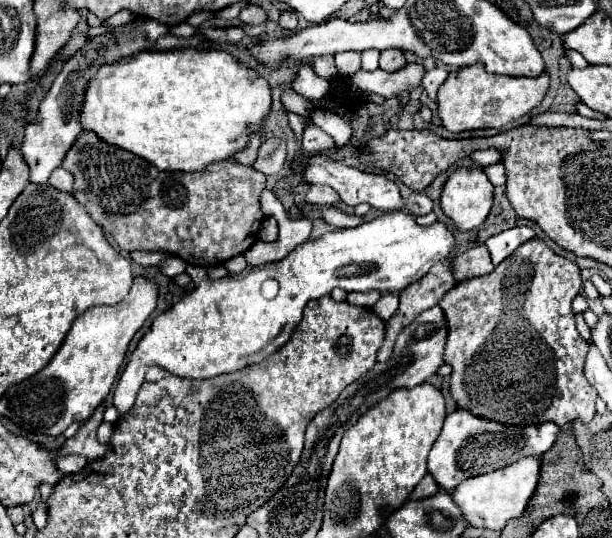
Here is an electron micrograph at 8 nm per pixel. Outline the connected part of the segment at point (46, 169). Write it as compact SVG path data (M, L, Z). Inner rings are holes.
M153 19L139 21L139 25L135 29L131 29L131 31L127 31L127 27L135 27L135 23L125 23L121 27L89 27L87 35L91 37L99 35L99 37L93 37L75 57L71 57L63 65L63 69L55 77L47 97L39 105L37 121L33 121L33 123L29 123L25 127L21 155L23 155L25 163L29 165L29 181L31 183L47 185L51 173L57 167L61 167L65 153L71 149L71 143L75 143L75 139L81 135L79 109L81 109L81 103L83 103L85 87L87 87L89 79L95 75L95 71L101 65L115 63L115 61L119 61L123 57L129 57L129 55L135 55L135 53L143 51L149 43L157 41L159 37L163 37L169 31L163 23L157 23ZM109 31L127 31L127 33L109 33ZM143 35L147 35L147 39Z

